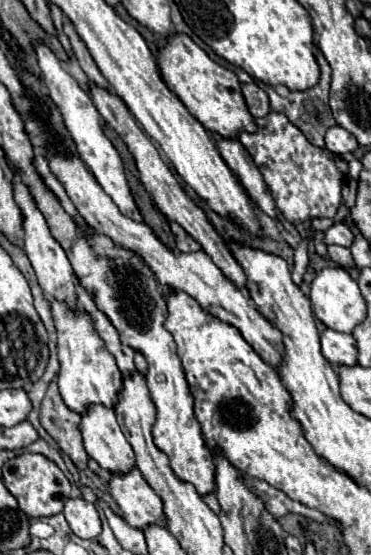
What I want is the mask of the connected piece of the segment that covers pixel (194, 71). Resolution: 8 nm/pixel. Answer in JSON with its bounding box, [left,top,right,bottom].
[158,33,258,139]

